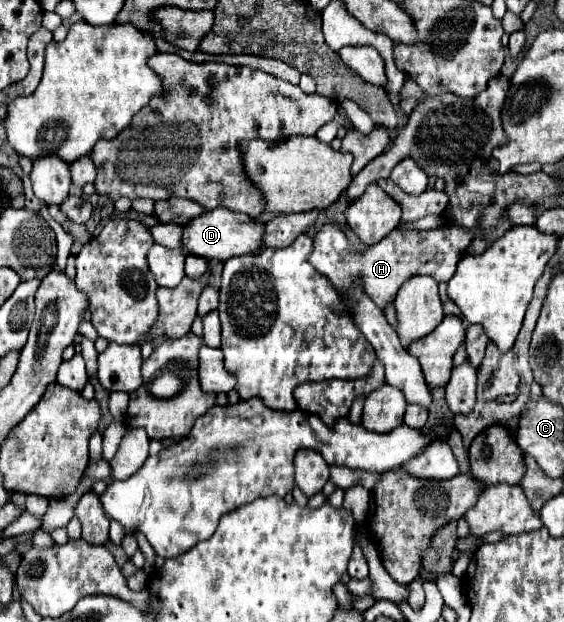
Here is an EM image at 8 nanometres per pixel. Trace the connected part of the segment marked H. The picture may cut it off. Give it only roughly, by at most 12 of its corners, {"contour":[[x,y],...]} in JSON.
{"contour":[[325,224],[311,264],[353,314],[351,286],[385,310],[415,274],[449,282],[473,242],[459,224],[393,230],[365,250]]}

